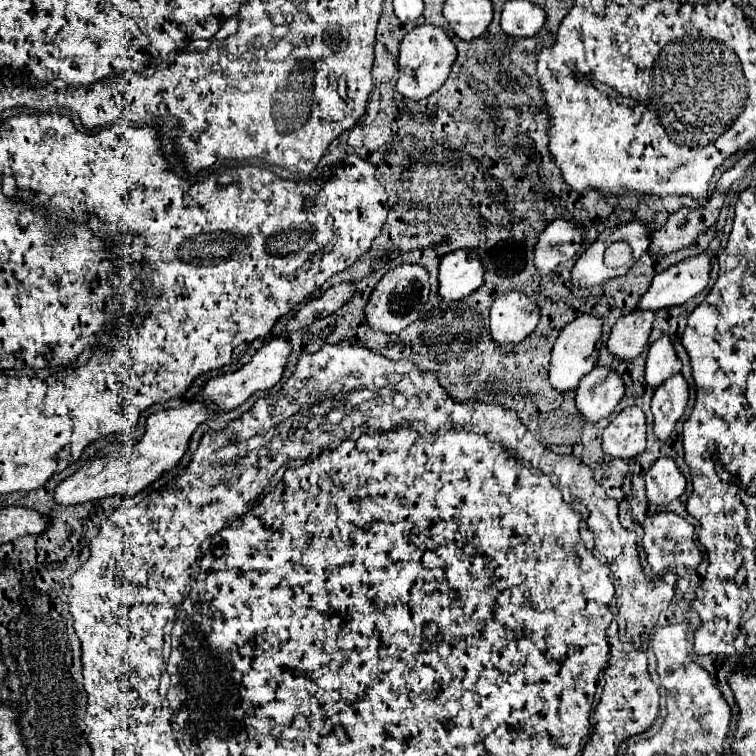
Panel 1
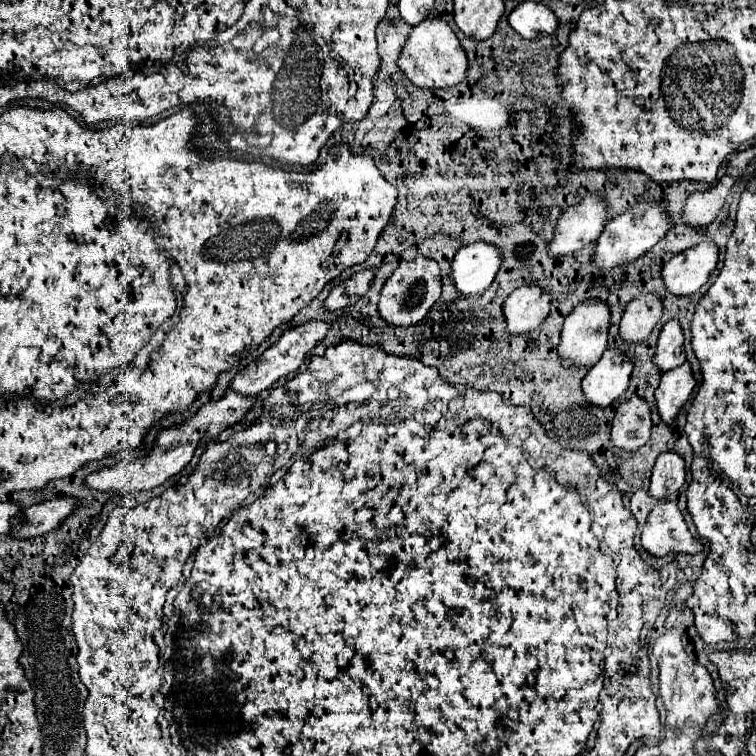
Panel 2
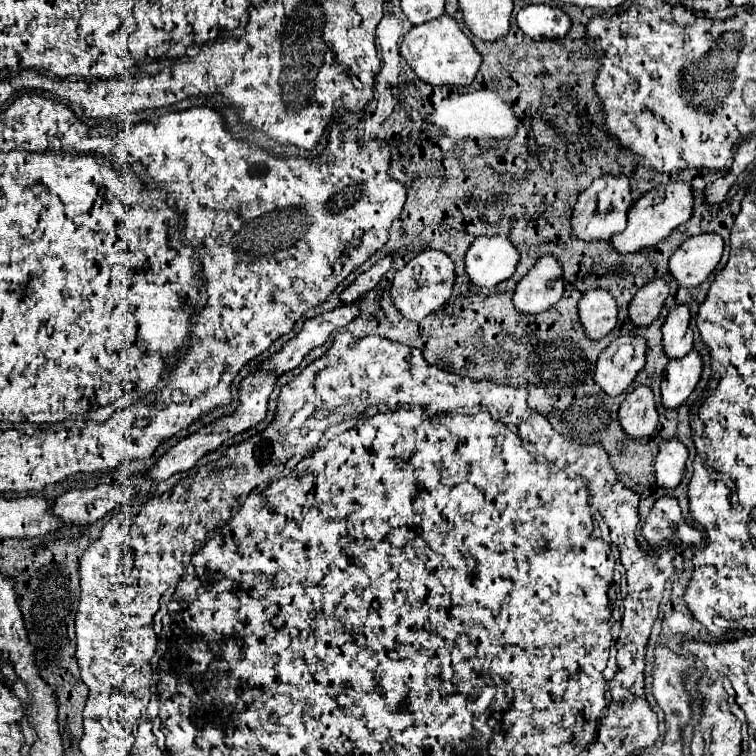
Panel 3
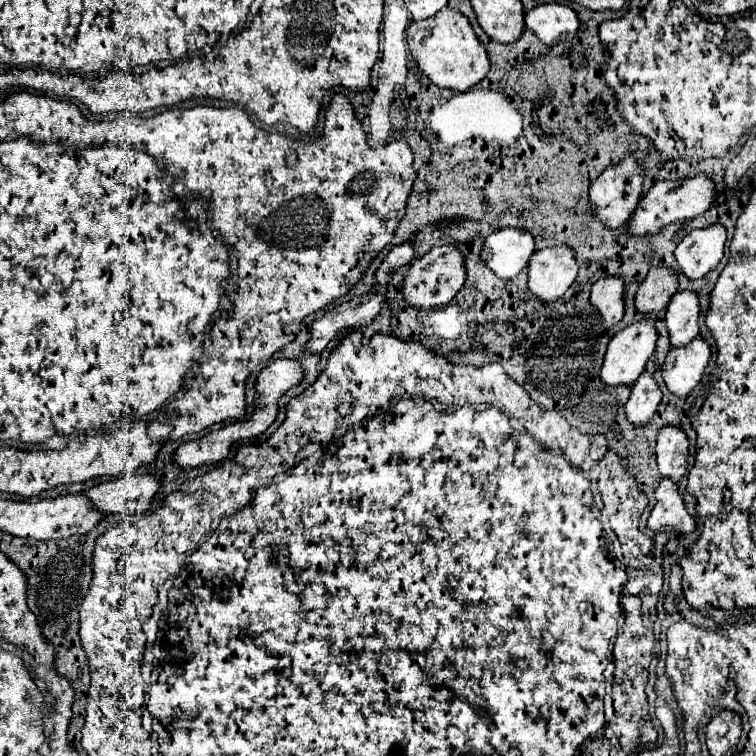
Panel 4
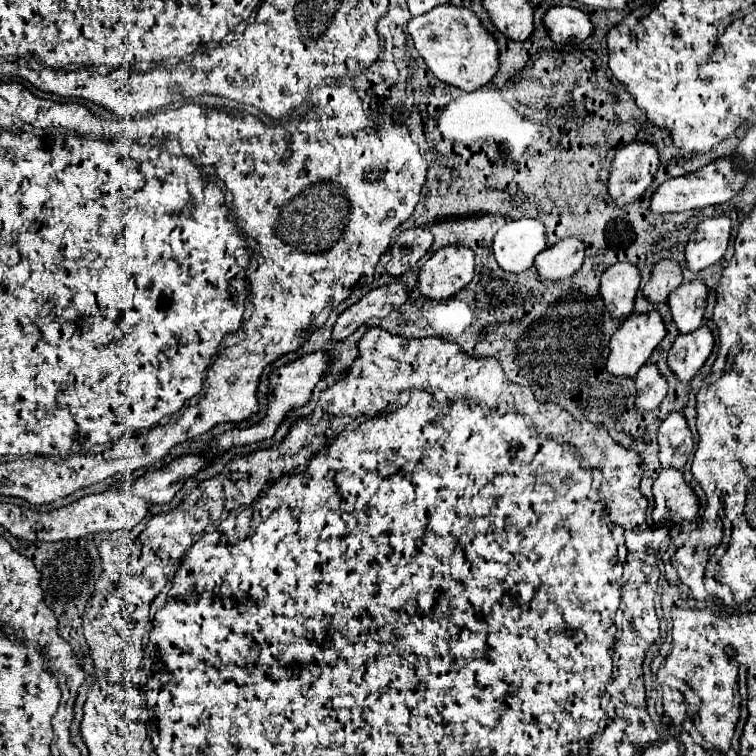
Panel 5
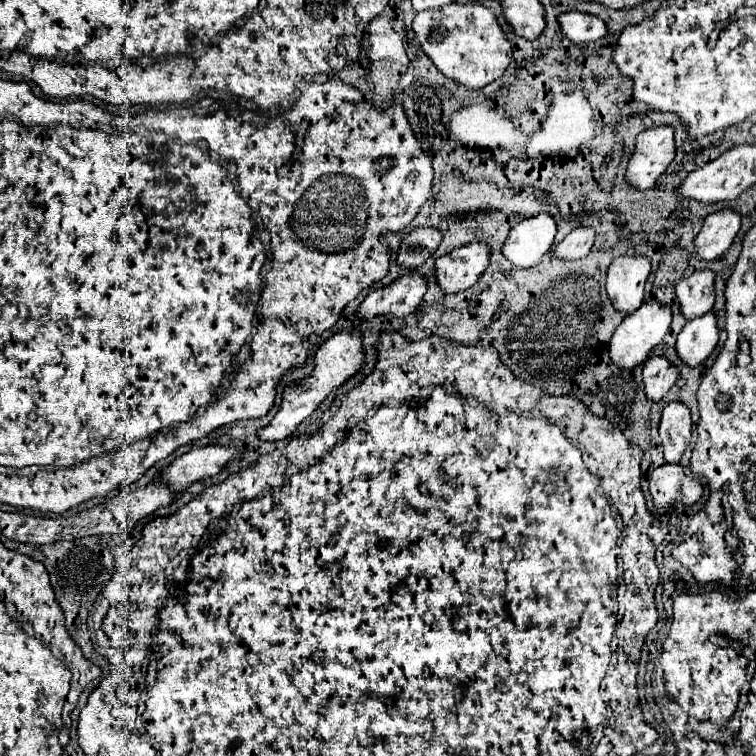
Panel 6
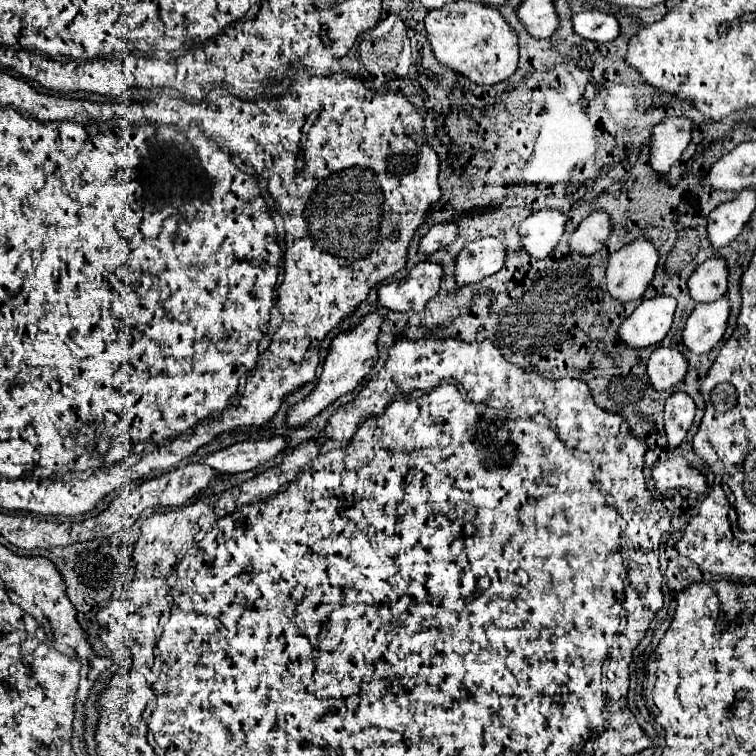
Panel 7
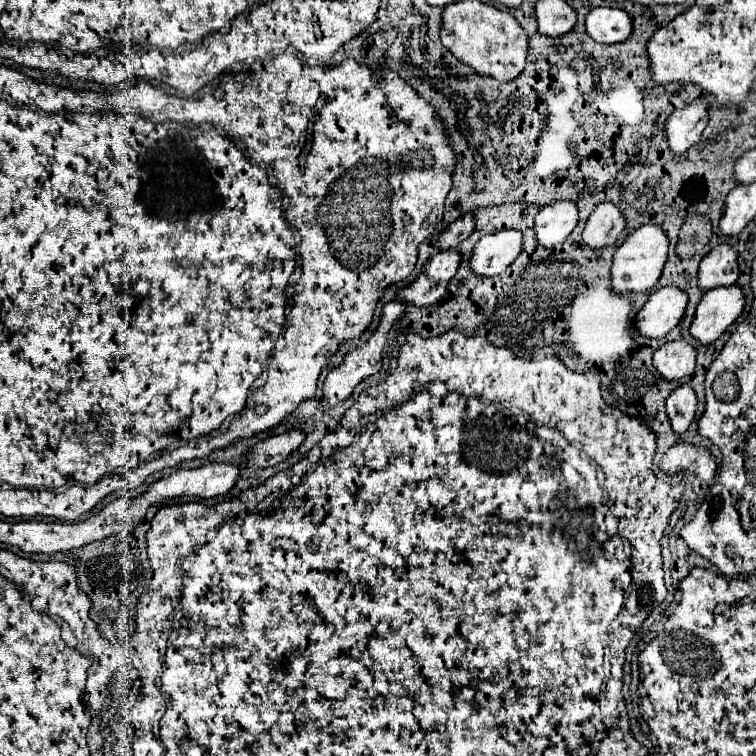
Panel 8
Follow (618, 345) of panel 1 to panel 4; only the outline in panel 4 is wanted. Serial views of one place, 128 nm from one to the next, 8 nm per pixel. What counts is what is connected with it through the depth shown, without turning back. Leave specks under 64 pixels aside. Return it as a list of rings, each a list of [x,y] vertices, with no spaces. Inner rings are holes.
[[[652,268],[648,278],[640,284],[636,294],[636,310],[642,314],[654,314],[668,306],[670,298],[678,290],[678,276],[670,268]]]

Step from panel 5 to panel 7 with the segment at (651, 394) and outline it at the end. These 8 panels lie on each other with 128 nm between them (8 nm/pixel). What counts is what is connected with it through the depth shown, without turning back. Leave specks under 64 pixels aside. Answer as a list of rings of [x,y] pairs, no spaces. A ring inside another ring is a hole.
[[[656,348],[648,360],[648,378],[656,390],[670,390],[688,370],[688,360],[674,348]]]

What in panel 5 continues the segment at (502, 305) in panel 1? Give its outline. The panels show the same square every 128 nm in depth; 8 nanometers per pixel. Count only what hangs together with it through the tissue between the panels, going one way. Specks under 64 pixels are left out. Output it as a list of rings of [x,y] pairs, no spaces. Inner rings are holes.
[[[566,238],[536,256],[536,270],[540,282],[558,282],[578,272],[578,258],[584,258],[584,242]]]

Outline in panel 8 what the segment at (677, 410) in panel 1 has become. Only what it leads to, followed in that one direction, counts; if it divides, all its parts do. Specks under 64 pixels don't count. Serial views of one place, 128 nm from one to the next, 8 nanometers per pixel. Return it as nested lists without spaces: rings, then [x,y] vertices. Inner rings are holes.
[[[736,284],[728,288],[710,290],[702,296],[696,308],[690,334],[700,344],[712,344],[740,316],[742,308],[744,308],[744,294]]]

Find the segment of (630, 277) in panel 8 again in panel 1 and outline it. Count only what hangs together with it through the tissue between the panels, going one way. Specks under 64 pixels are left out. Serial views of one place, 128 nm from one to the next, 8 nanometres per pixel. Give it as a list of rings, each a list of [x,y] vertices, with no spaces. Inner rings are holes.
[[[580,316],[562,328],[562,332],[556,338],[556,344],[552,348],[552,360],[550,360],[550,368],[548,368],[548,382],[552,388],[556,388],[562,394],[578,388],[578,382],[586,374],[590,374],[592,368],[596,366],[596,360],[598,360],[596,342],[600,340],[600,336],[602,336],[602,322],[592,316]]]

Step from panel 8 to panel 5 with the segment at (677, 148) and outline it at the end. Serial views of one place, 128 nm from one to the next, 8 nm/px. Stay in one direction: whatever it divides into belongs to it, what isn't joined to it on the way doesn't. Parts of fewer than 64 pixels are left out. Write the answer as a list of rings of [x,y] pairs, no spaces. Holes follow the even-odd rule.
[[[632,142],[618,150],[610,162],[608,194],[616,206],[624,206],[642,198],[658,170],[658,152],[644,142]]]

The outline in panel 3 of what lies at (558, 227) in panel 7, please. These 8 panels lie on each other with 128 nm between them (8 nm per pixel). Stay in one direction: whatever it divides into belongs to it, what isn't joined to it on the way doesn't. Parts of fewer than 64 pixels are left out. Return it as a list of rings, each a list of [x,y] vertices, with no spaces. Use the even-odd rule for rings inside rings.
[[[480,236],[466,252],[464,264],[470,282],[478,288],[492,288],[514,274],[518,254],[504,236]]]

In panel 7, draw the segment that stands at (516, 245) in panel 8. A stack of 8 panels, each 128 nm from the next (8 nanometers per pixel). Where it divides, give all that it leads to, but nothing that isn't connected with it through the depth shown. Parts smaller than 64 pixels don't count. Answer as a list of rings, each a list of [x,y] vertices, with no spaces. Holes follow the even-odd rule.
[[[480,238],[470,242],[456,256],[456,284],[468,286],[480,282],[482,278],[498,272],[504,264],[504,258],[504,244],[498,238]]]

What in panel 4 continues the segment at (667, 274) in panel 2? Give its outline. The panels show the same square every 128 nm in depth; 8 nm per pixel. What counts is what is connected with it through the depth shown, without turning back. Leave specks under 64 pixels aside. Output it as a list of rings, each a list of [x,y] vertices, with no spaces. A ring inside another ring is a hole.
[[[722,224],[692,230],[674,250],[676,262],[680,264],[678,268],[690,280],[704,278],[722,260],[724,242],[726,242],[726,230]]]

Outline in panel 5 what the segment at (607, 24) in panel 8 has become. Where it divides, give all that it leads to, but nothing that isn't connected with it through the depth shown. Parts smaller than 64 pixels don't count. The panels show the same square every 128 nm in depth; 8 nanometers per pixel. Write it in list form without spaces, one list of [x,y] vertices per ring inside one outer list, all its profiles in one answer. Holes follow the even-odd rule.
[[[552,6],[542,18],[552,42],[578,44],[592,34],[592,22],[586,12],[572,6]]]

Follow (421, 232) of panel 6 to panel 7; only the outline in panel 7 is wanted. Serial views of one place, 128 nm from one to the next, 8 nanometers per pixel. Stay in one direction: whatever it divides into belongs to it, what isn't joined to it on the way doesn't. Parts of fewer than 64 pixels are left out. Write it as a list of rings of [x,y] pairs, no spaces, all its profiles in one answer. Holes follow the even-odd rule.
[[[448,222],[448,224],[434,224],[422,238],[420,238],[420,250],[424,254],[434,254],[436,250],[440,250],[442,246],[452,244],[456,238],[456,224]]]

